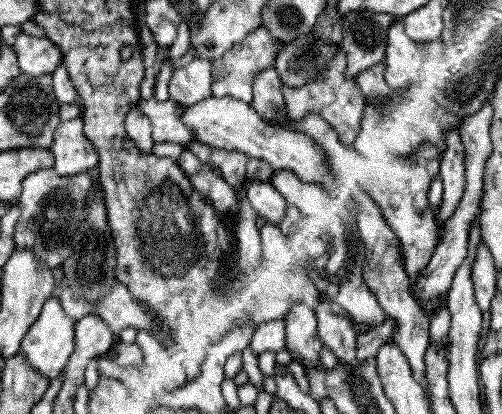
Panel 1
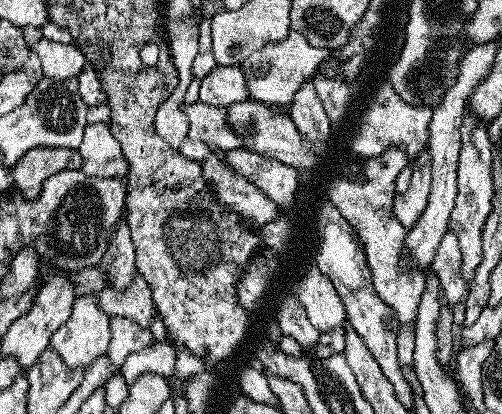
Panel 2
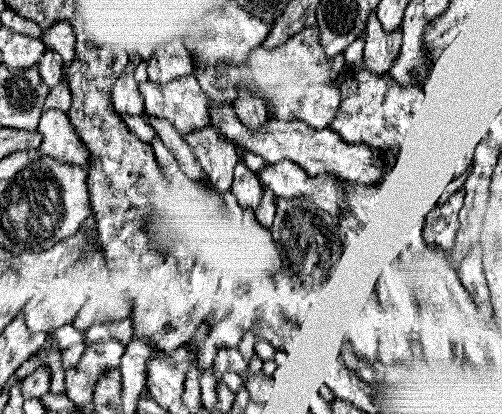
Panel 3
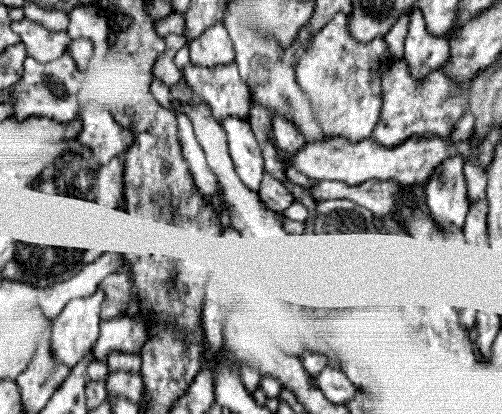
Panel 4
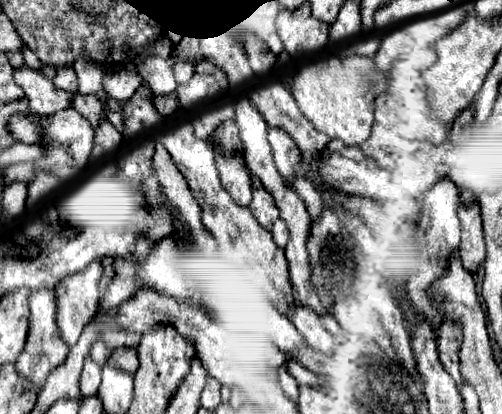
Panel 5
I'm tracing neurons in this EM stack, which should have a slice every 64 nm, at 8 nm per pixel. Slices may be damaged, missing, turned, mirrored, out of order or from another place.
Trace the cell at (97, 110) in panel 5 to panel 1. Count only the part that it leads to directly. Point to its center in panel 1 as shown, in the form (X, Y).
(65, 92)

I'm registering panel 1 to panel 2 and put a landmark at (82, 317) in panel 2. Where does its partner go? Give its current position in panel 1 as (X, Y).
(56, 316)

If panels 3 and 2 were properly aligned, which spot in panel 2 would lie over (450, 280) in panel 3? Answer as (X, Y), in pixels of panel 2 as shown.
(418, 260)

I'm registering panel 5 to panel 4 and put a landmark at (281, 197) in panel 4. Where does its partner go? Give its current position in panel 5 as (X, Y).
(268, 205)

